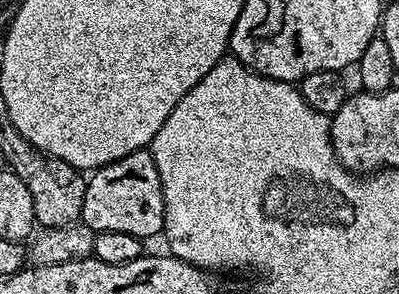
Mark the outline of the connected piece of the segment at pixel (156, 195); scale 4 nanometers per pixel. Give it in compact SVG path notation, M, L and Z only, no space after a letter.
M138 149L125 155L125 159L94 170L86 184L81 220L96 233L122 231L140 239L162 234L165 199L161 175L157 175L157 163L153 163L153 155L147 149Z

